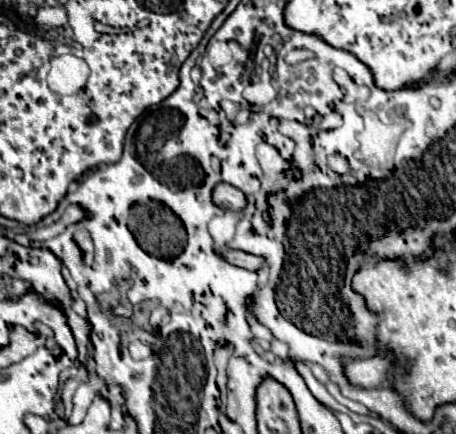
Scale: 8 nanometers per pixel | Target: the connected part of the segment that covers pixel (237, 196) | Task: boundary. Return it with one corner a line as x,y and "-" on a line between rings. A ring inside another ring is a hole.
220,182
214,188
214,202
224,210
234,210
234,212
242,212
248,204
244,192
232,184
226,184
226,182

